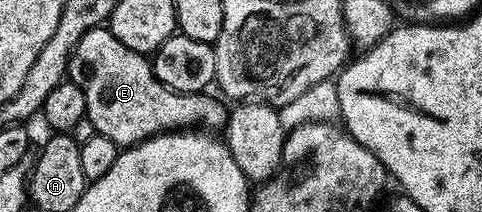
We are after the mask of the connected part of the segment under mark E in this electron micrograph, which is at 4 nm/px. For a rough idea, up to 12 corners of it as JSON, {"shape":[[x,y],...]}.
{"shape":[[107,27],[81,35],[69,80],[121,147],[219,131],[229,109],[178,93]]}

